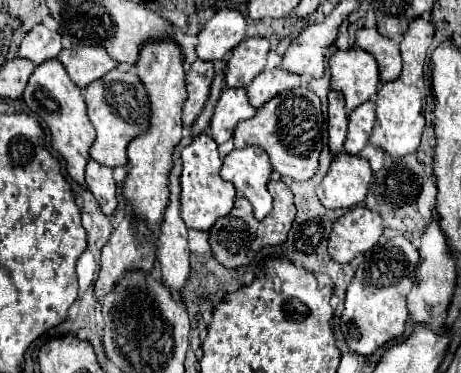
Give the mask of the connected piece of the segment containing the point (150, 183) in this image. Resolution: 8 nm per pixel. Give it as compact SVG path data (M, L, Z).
M159 41L159 43L145 43L137 61L137 73L143 81L149 101L151 101L151 123L149 131L129 143L129 165L131 171L127 173L127 181L123 185L123 195L131 203L133 213L147 221L153 233L159 231L163 223L163 213L169 201L169 171L171 171L171 153L175 145L181 141L181 109L187 97L185 89L185 69L181 61L181 49L175 41Z

